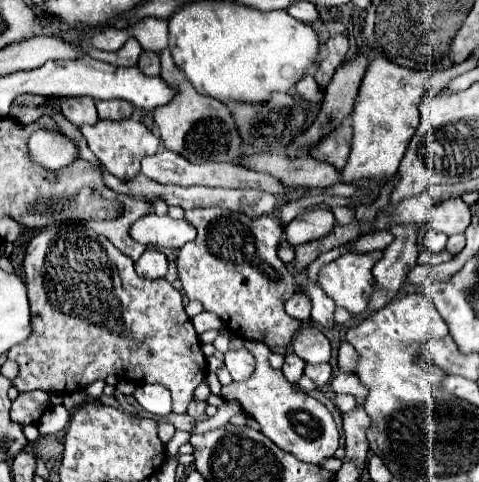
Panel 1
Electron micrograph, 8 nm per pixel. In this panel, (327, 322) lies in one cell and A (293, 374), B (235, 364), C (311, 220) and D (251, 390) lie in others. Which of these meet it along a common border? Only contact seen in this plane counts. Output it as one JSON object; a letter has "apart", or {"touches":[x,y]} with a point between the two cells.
{"A":"apart","B":"apart","C":"apart","D":"apart"}

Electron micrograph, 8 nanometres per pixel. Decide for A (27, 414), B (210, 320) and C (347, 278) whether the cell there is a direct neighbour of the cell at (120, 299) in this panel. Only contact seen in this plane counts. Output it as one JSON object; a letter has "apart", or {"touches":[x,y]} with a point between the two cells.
{"A":{"touches":[35,389]},"B":{"touches":[193,327]},"C":"apart"}

